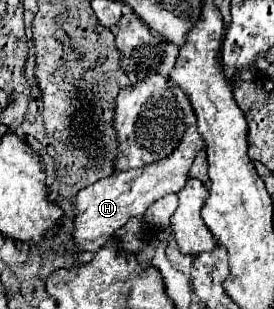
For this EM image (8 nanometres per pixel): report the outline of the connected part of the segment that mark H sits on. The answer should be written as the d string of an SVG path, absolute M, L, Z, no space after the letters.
M173 87L173 93L185 113L185 129L187 129L181 143L175 147L175 151L157 163L143 165L141 169L113 173L77 193L77 197L75 197L77 217L75 217L73 241L75 241L75 245L81 247L81 251L99 251L113 237L113 233L117 229L121 229L131 217L143 217L143 213L147 211L147 207L151 203L155 203L157 199L161 199L169 193L177 193L179 189L183 189L183 185L187 181L187 173L191 169L191 163L193 163L195 155L203 149L203 137L197 133L195 113L193 113L193 107L189 105L189 99L185 97L185 93L181 93L179 87Z

